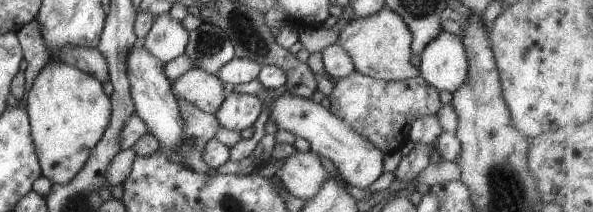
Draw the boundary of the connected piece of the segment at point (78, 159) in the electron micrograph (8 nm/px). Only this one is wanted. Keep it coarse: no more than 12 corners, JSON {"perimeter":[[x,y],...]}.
{"perimeter":[[48,61],[23,97],[41,175],[65,184],[104,133],[95,77]]}

